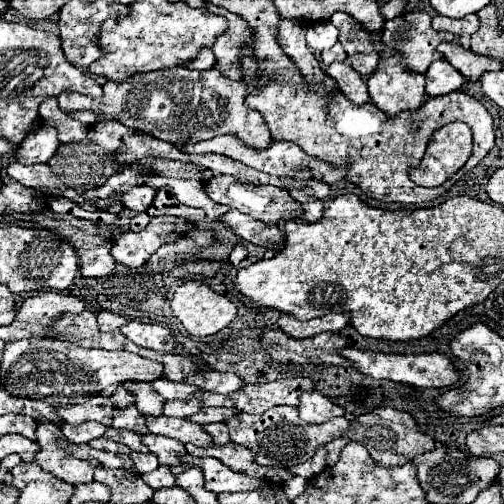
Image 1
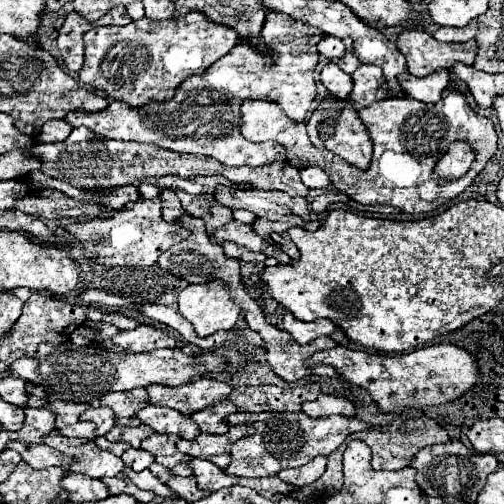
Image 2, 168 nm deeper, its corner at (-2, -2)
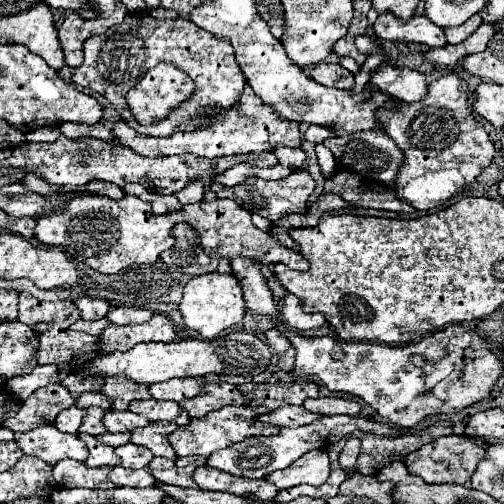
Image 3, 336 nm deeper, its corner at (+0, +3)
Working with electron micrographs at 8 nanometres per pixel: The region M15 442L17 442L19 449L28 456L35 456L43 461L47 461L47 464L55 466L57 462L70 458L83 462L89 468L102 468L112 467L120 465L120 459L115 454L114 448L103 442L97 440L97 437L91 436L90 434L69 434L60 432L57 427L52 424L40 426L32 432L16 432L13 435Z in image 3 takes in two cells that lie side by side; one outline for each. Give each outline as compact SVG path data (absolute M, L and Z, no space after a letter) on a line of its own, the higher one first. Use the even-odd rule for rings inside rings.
M52 424L32 432L16 432L13 437L24 454L47 461L51 466L66 458L85 463L88 457L88 448L78 434L60 432Z
M79 433L79 438L88 448L88 457L85 463L89 468L102 468L120 465L120 459L115 454L114 448L97 440L90 434Z

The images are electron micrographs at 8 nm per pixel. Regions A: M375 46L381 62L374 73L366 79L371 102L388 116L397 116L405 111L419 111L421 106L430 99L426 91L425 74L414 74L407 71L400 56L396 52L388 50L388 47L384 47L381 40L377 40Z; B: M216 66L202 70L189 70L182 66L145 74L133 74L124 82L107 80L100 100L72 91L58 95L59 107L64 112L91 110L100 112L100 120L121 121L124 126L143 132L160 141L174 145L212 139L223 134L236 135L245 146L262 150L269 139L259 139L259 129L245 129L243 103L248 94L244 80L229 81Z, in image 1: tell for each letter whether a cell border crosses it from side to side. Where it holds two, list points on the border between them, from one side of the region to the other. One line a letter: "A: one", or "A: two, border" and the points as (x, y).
A: one
B: one

